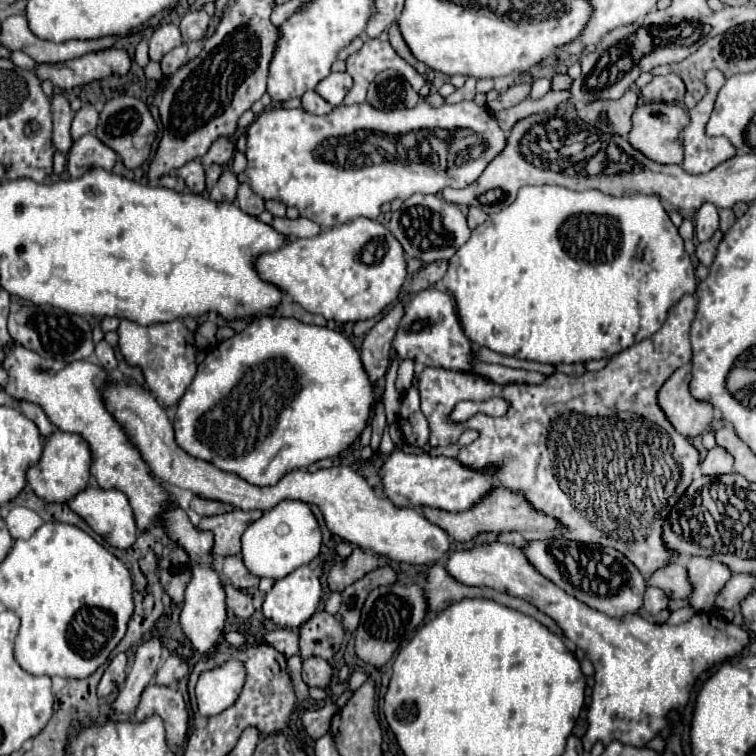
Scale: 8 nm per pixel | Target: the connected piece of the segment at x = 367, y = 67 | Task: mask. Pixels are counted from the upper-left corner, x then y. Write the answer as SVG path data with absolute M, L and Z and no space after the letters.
M367 38L363 46L347 58L347 72L353 76L353 88L345 96L345 104L363 102L369 82L385 70L401 72L417 92L425 84L425 78L409 62L405 62L389 42Z

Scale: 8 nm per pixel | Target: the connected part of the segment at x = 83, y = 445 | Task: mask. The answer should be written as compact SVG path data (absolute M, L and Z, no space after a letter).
M55 430L45 442L41 460L27 470L27 482L39 498L47 502L65 504L89 486L91 464L93 464L93 456L91 456L89 444L79 434L67 434L67 432Z

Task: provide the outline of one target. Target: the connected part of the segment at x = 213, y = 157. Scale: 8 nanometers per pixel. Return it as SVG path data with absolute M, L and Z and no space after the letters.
M221 136L219 140L213 142L213 146L201 158L201 162L203 162L203 166L209 166L209 164L221 164L221 166L225 166L227 162L231 162L233 152L235 152L235 144L227 136Z

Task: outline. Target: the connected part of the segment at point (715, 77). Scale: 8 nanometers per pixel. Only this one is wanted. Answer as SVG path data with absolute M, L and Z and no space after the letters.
M709 70L703 78L705 86L707 86L707 94L697 102L697 106L693 110L689 110L689 116L691 116L691 124L683 130L683 148L685 148L685 160L683 160L683 166L685 170L689 170L689 174L703 174L703 172L709 172L713 166L729 160L735 156L735 146L729 142L729 138L725 136L707 136L705 134L705 126L709 122L709 114L713 112L713 104L715 104L715 98L721 90L721 86L725 84L725 76L723 72L719 70Z

